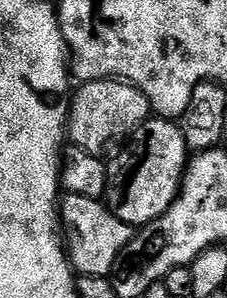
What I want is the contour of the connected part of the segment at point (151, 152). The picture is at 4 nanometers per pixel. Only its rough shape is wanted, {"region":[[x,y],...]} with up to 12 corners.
{"region":[[151,117],[138,164],[108,199],[132,229],[175,203],[192,155],[177,122]]}

